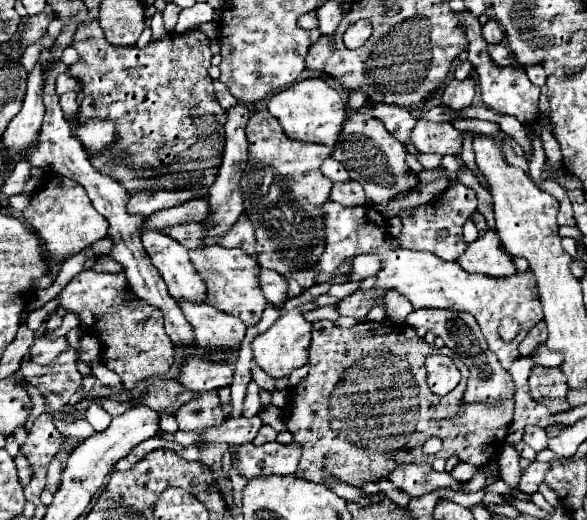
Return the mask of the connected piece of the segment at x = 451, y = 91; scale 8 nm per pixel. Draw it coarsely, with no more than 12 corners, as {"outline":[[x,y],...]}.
{"outline":[[451,80],[443,102],[461,110],[473,102],[475,80]]}

